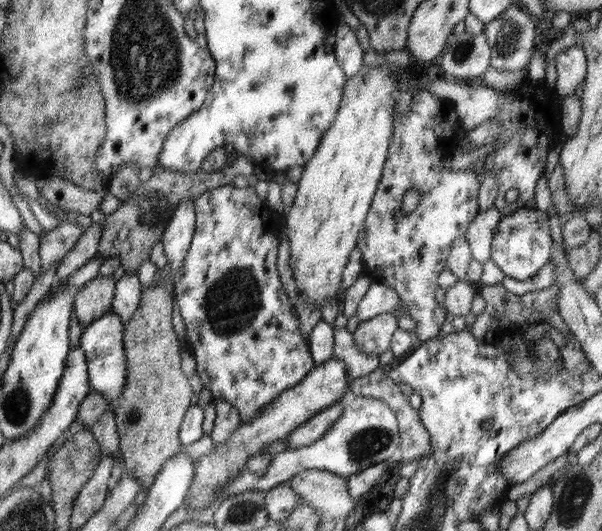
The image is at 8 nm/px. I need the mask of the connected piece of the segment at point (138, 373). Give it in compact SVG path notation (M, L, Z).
M169 266L158 271L161 278L157 284L149 284L142 288L138 310L131 316L129 322L125 322L125 348L126 362L129 376L122 397L116 401L116 409L113 411L117 432L120 441L120 452L123 454L125 470L127 474L135 476L141 482L141 490L149 491L154 485L158 473L165 467L167 460L177 456L182 451L181 431L185 411L191 405L193 390L189 387L189 379L181 371L181 343L179 335L175 333L175 327L171 323L173 313L173 278Z

